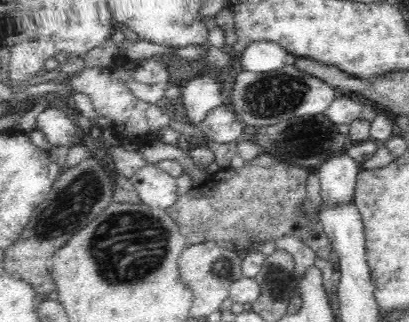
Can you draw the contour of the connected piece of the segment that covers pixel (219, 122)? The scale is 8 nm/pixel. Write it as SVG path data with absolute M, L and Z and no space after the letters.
M223 104L213 108L199 127L207 141L227 144L241 140L245 125L239 121L237 113L231 106Z

